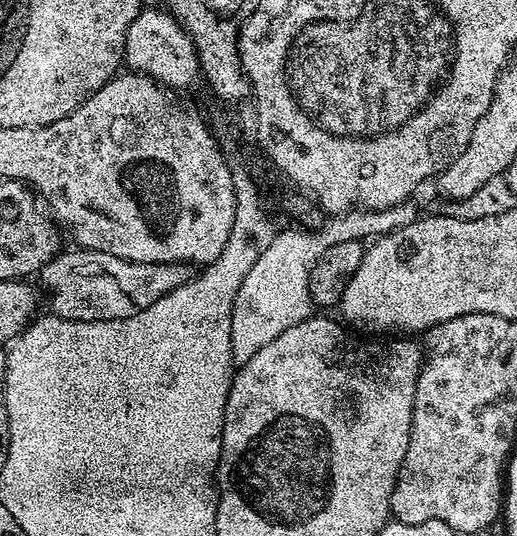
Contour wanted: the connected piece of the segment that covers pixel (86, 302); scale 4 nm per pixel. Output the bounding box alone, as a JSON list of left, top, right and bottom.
[39,247,191,322]

